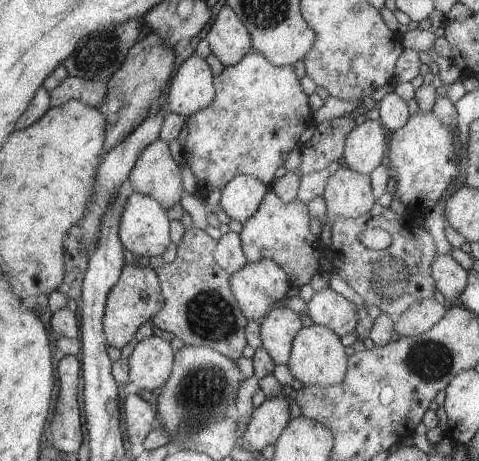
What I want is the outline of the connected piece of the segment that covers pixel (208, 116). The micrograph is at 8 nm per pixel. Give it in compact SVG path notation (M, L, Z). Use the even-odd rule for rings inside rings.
M252 51L237 65L225 67L215 78L216 99L207 109L195 113L187 122L188 133L184 153L190 169L197 178L199 193L204 196L212 191L223 191L232 179L248 175L271 185L275 171L285 165L287 155L299 143L299 135L314 123L307 95L299 85L293 66L276 66L262 53Z

